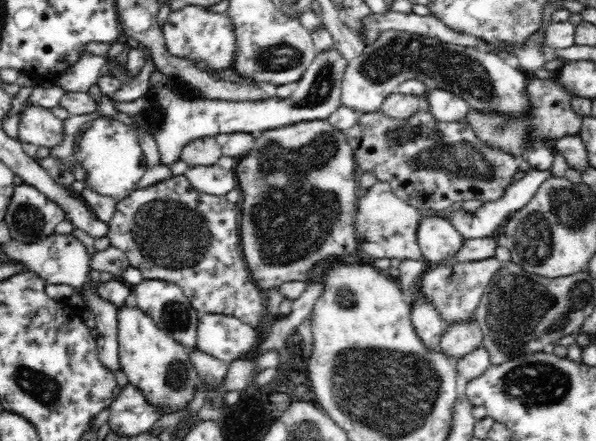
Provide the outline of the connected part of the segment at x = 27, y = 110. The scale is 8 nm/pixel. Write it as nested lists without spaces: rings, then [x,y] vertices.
[[[26,106],[20,111],[17,139],[40,147],[56,147],[64,141],[64,122],[50,109],[41,106]]]

